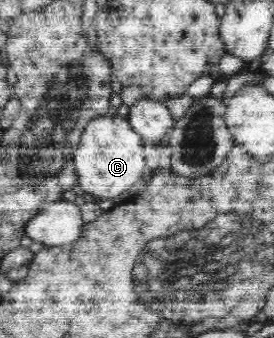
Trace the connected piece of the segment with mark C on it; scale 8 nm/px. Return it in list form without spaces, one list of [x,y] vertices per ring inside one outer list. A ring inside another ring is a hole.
[[[99,117],[89,123],[89,127],[83,131],[79,147],[74,153],[75,169],[79,171],[78,184],[81,185],[84,193],[90,193],[95,199],[111,199],[133,187],[145,171],[145,154],[143,153],[144,141],[142,135],[136,132],[133,127],[129,127],[127,119],[121,117]]]

